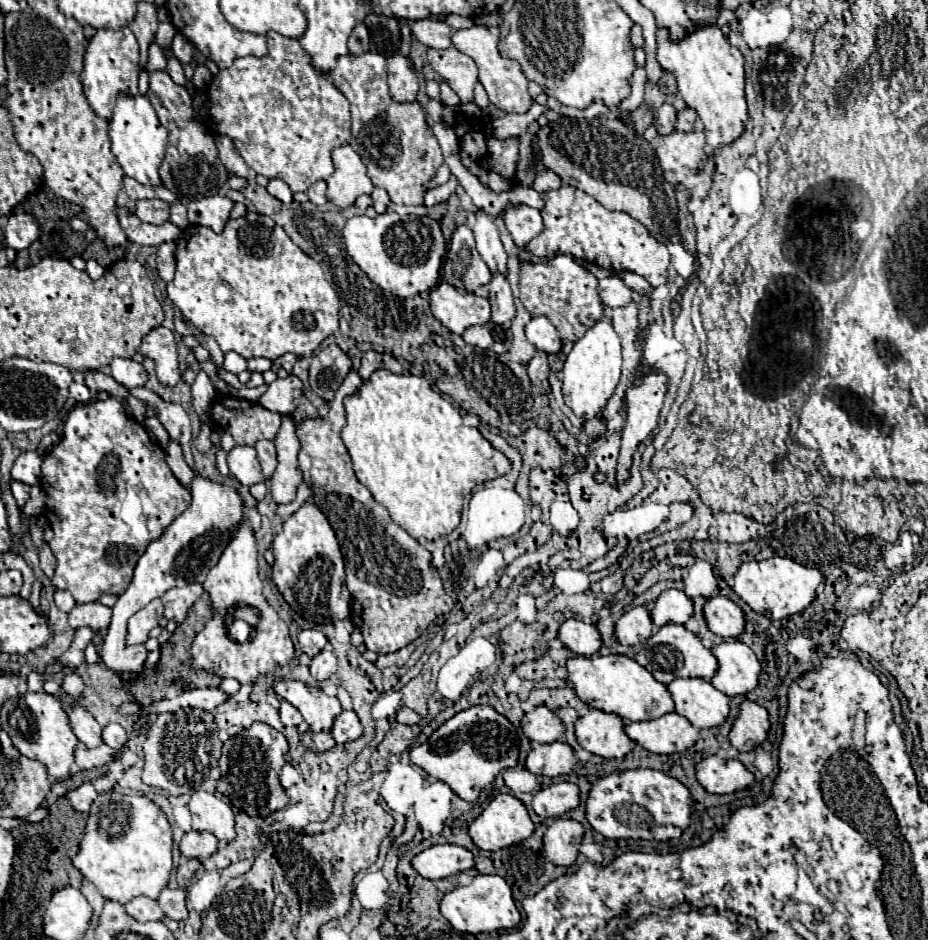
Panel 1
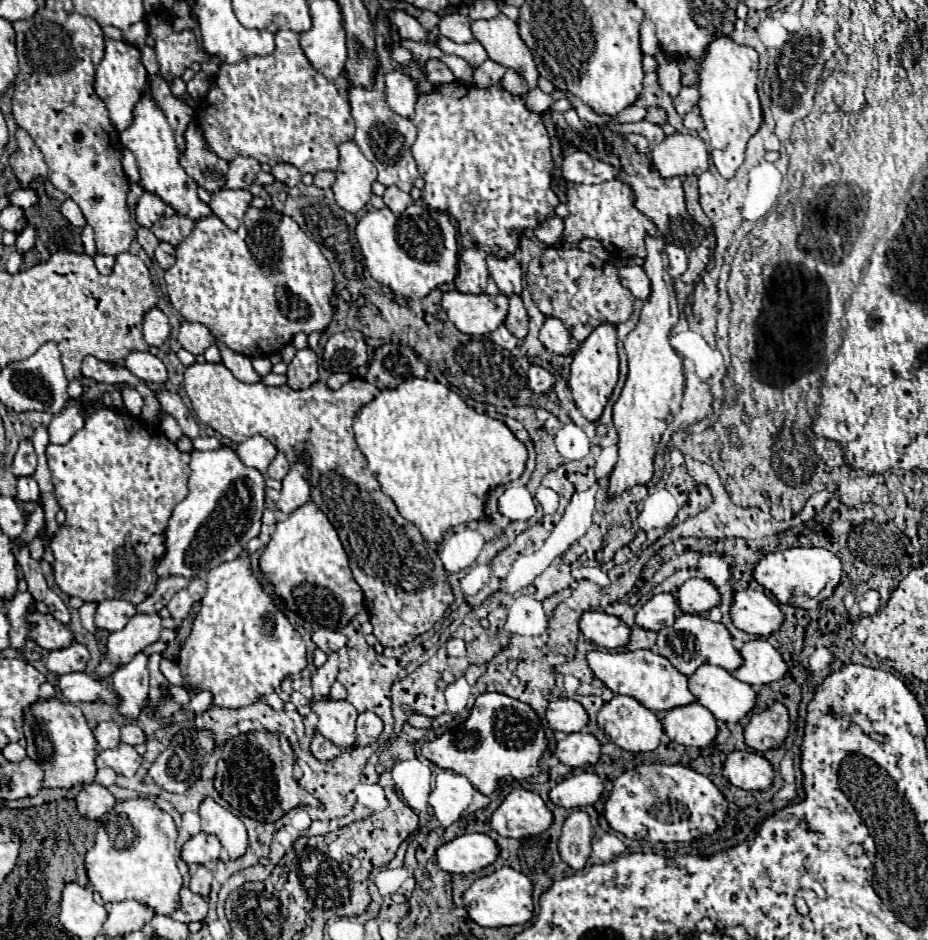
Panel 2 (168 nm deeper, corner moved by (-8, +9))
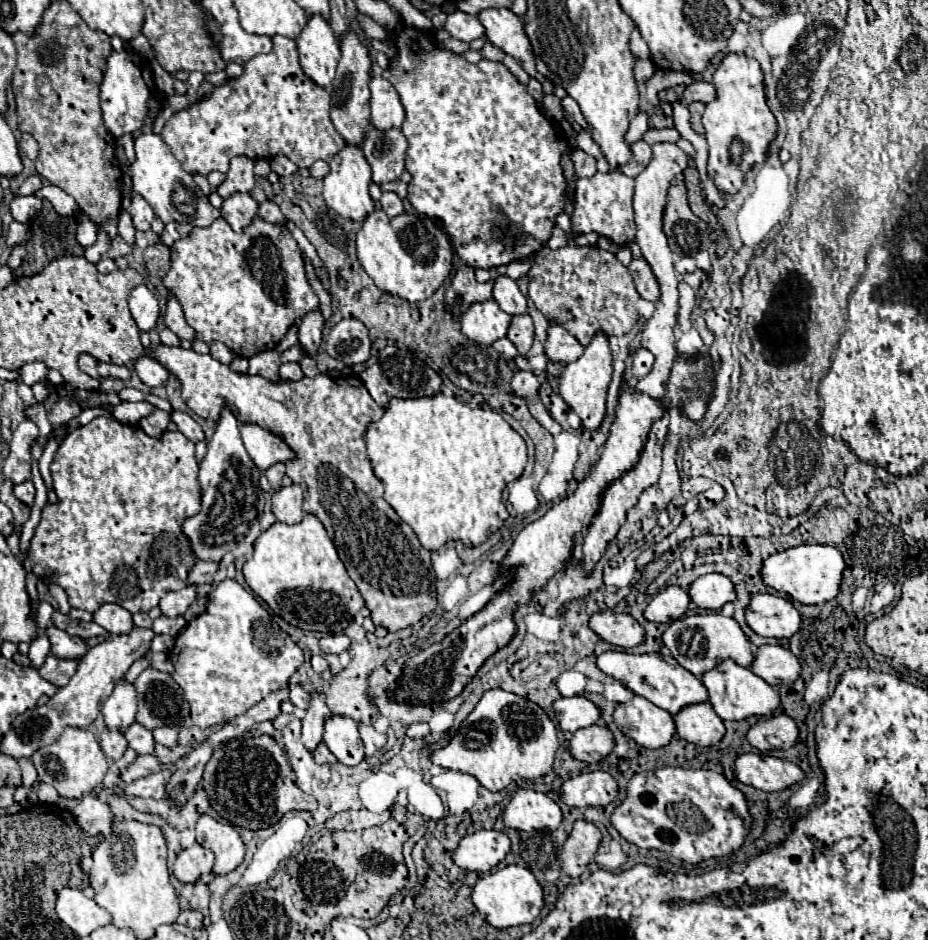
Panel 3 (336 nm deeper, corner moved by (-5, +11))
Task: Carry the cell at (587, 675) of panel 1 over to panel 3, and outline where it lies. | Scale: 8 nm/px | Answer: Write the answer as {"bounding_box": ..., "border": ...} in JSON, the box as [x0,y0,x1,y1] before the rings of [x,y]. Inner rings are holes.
{"bounding_box":[596,651,706,713],"border":[[[606,651],[596,657],[596,665],[606,675],[618,679],[624,687],[628,687],[632,693],[646,697],[660,709],[666,709],[668,713],[678,713],[682,707],[692,703],[706,701],[706,689],[702,689],[702,683],[698,677],[694,677],[690,671],[682,669],[674,657],[666,657],[662,653],[644,653],[644,655],[632,655],[624,651]]]}

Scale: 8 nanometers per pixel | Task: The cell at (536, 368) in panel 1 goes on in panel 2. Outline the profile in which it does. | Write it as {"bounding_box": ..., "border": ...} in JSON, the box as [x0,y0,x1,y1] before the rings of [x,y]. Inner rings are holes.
{"bounding_box":[527,365,553,393],"border":[[[531,365],[529,371],[527,371],[527,381],[529,381],[529,389],[533,393],[545,393],[551,389],[553,385],[553,375],[549,371],[545,371],[543,367],[539,365]]]}

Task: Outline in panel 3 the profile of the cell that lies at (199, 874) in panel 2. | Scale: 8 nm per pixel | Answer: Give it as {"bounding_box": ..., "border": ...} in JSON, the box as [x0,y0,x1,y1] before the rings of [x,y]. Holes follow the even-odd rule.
{"bounding_box":[190,881,210,913],"border":[[[196,881],[194,891],[192,891],[192,899],[190,899],[190,907],[206,913],[208,911],[208,901],[210,901],[208,885],[204,881]]]}

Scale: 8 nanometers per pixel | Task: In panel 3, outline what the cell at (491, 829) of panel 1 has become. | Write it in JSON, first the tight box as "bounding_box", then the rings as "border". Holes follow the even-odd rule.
{"bounding_box":[504,789,562,831],"border":[[[518,789],[504,809],[504,825],[518,831],[554,831],[562,821],[560,807],[544,793]]]}

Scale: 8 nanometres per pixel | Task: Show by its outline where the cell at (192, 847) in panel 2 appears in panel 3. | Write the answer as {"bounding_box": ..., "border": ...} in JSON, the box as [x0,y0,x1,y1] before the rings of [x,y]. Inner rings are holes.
{"bounding_box":[174,843,214,883],"border":[[[194,843],[188,849],[182,849],[176,863],[174,863],[174,875],[182,883],[194,883],[204,873],[210,873],[214,865],[214,853],[200,843]]]}

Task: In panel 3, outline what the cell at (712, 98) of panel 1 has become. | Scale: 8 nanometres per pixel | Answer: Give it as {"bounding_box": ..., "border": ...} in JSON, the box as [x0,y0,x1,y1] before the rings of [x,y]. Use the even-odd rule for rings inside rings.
{"bounding_box":[702,53,776,193],"border":[[[726,53],[714,71],[712,85],[718,97],[706,105],[702,115],[710,151],[708,173],[722,193],[736,193],[742,187],[744,173],[752,165],[766,161],[766,149],[776,135],[776,119],[766,105],[762,71],[756,59]]]}

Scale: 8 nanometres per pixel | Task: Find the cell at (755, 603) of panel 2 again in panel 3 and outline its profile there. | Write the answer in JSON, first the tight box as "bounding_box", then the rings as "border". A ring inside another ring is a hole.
{"bounding_box":[746,593,800,637],"border":[[[770,593],[752,595],[746,607],[748,627],[762,637],[792,637],[800,629],[800,615],[794,605]]]}

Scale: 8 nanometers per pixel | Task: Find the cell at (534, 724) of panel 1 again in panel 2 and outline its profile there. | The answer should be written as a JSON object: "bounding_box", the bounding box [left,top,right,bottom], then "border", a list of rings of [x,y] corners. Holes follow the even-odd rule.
{"bounding_box":[547,697,589,733],"border":[[[559,697],[549,703],[547,721],[553,731],[563,731],[563,733],[583,731],[589,725],[589,717],[583,705],[567,697]]]}

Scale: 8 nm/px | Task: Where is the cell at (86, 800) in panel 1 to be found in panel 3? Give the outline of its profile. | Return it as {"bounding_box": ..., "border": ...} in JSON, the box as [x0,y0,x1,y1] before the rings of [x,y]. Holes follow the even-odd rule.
{"bounding_box":[72,795,112,835],"border":[[[84,795],[80,803],[74,807],[72,815],[88,835],[110,833],[110,823],[112,823],[110,807],[106,801],[98,799],[96,795]]]}

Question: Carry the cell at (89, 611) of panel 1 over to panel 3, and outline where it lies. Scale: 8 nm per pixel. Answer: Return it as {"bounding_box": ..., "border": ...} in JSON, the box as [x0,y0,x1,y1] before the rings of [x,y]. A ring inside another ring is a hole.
{"bounding_box":[94,603,134,635],"border":[[[104,603],[94,613],[94,623],[98,623],[100,627],[104,627],[112,635],[130,633],[130,629],[134,627],[132,615],[126,609],[122,609],[120,605],[116,605],[116,603]]]}

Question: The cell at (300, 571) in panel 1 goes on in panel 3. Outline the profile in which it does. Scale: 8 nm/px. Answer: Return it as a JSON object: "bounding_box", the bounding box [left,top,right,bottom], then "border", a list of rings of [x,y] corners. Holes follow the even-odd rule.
{"bounding_box":[244,513,362,633],"border":[[[306,513],[300,523],[286,525],[276,521],[270,529],[266,529],[254,543],[254,555],[244,565],[244,579],[250,589],[268,603],[268,607],[280,615],[290,625],[296,625],[306,631],[320,631],[320,633],[340,633],[348,627],[348,619],[352,619],[362,607],[362,595],[358,593],[356,583],[348,577],[344,563],[340,561],[336,547],[326,533],[320,519],[312,513]]]}

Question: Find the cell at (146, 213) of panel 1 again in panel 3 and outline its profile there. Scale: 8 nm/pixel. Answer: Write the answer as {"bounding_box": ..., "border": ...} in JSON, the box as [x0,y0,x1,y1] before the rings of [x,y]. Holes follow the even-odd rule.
{"bounding_box":[130,195,154,231],"border":[[[134,195],[132,205],[130,205],[130,215],[132,215],[134,227],[138,231],[148,231],[150,229],[150,223],[154,219],[154,211],[142,195]]]}

